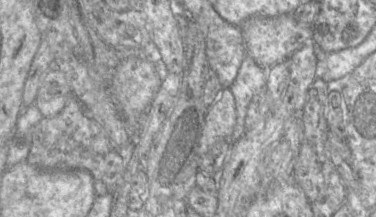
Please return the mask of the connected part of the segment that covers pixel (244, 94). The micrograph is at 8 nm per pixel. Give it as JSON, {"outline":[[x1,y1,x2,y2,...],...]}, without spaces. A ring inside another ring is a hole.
{"outline":[[248,54,245,55,237,76,228,88,235,100,236,124,229,138,230,143,236,142,245,131,245,117,252,98,267,82,267,70,260,67]]}

